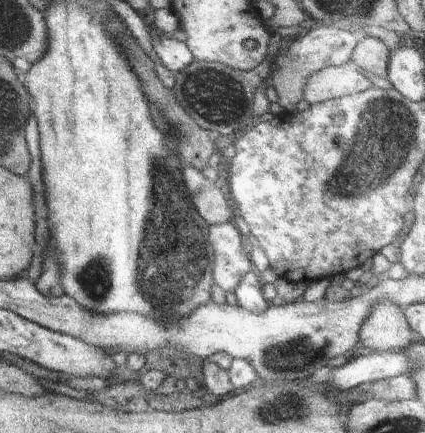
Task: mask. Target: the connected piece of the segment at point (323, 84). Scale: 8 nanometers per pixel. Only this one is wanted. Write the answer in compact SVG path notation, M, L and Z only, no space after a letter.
M346 64L325 67L311 73L303 85L303 98L310 104L321 99L337 99L361 93L373 87L375 80L357 67Z

